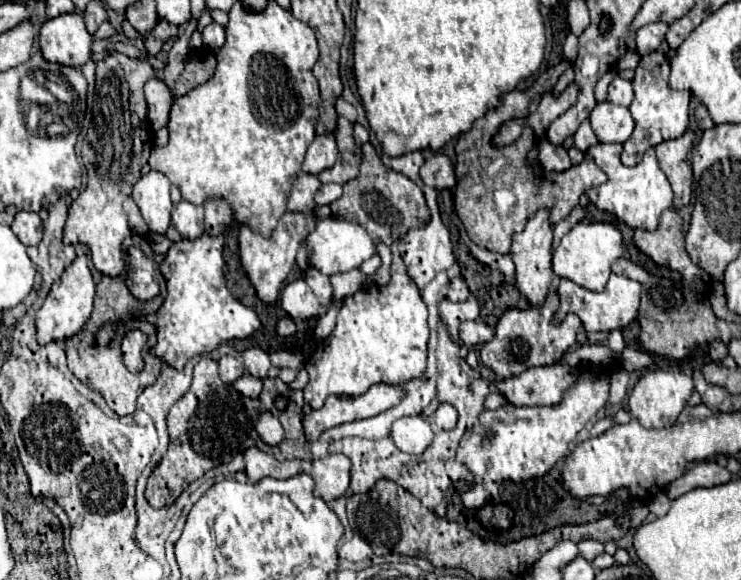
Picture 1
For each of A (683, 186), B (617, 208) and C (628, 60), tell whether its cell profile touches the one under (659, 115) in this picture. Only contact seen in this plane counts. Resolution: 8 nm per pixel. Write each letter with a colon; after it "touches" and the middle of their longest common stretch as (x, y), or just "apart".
A: touches (670, 139)
B: touches (633, 165)
C: touches (638, 63)

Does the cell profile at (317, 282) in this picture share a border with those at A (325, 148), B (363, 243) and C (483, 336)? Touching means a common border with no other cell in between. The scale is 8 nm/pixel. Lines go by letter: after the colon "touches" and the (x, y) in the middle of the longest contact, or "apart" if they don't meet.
A: apart
B: touches (319, 271)
C: apart

